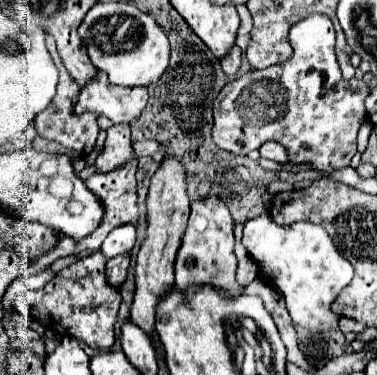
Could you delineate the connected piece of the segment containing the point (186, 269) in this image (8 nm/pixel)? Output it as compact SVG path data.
M204 198L192 202L190 220L182 236L182 244L176 254L176 288L188 290L190 286L208 284L222 290L228 298L238 298L244 294L244 286L236 282L236 256L234 256L234 224L228 206L216 198Z

